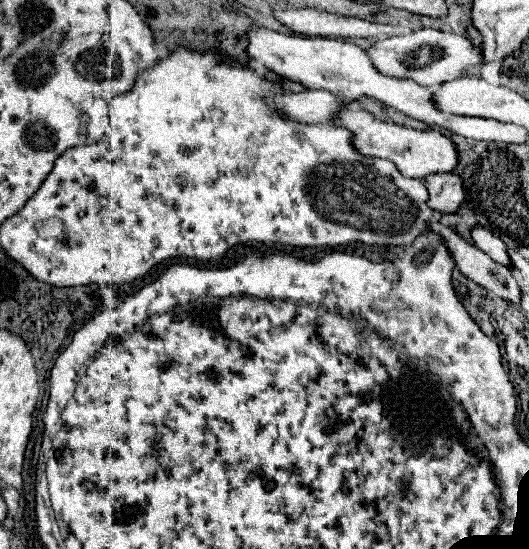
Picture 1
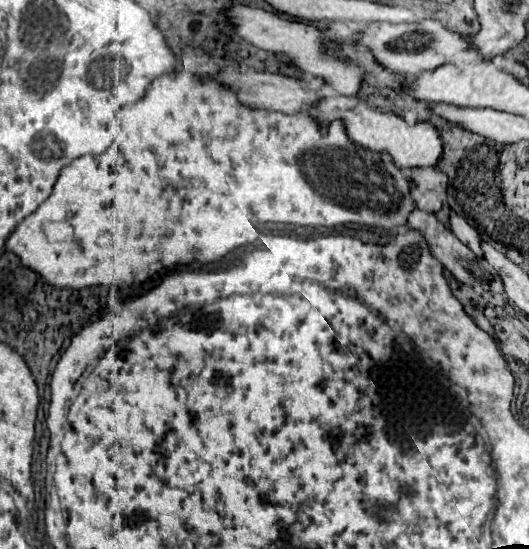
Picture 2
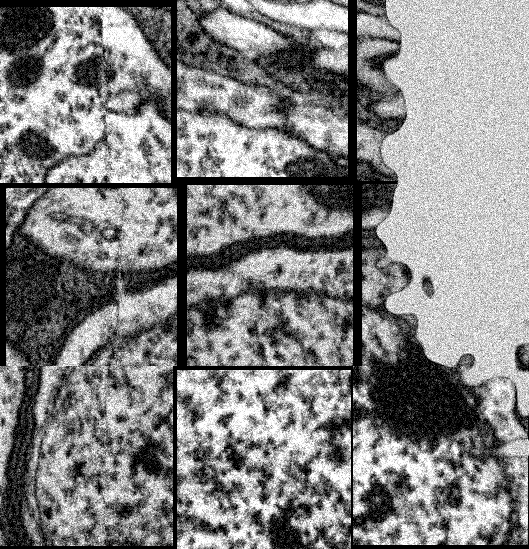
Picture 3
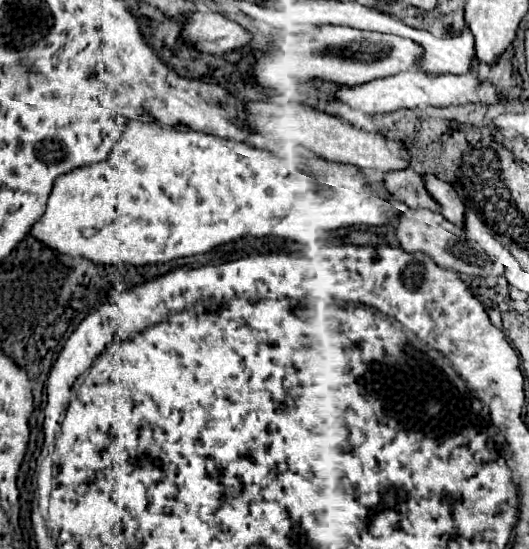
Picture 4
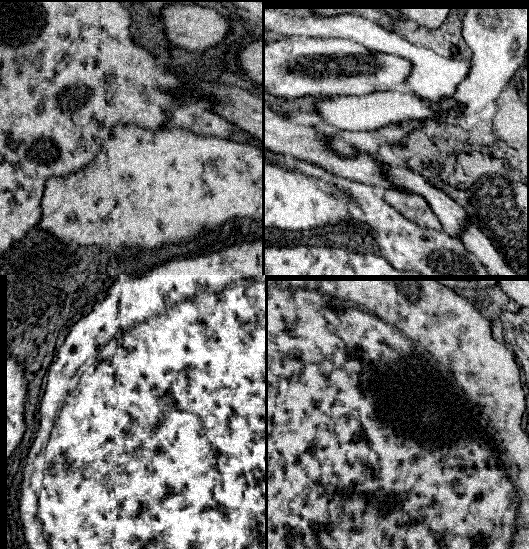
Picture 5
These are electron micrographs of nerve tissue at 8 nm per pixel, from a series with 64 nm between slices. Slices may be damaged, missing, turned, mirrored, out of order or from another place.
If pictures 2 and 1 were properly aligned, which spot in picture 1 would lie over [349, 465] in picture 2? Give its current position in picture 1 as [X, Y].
[347, 455]

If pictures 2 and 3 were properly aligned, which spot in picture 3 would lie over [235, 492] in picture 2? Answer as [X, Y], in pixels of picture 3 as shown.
[232, 482]

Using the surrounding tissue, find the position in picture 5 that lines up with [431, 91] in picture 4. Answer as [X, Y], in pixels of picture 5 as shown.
[439, 112]

